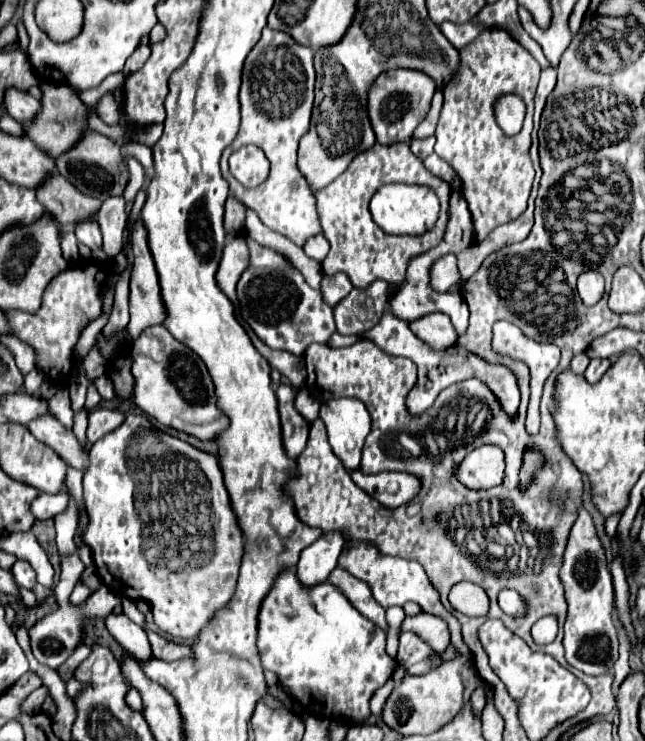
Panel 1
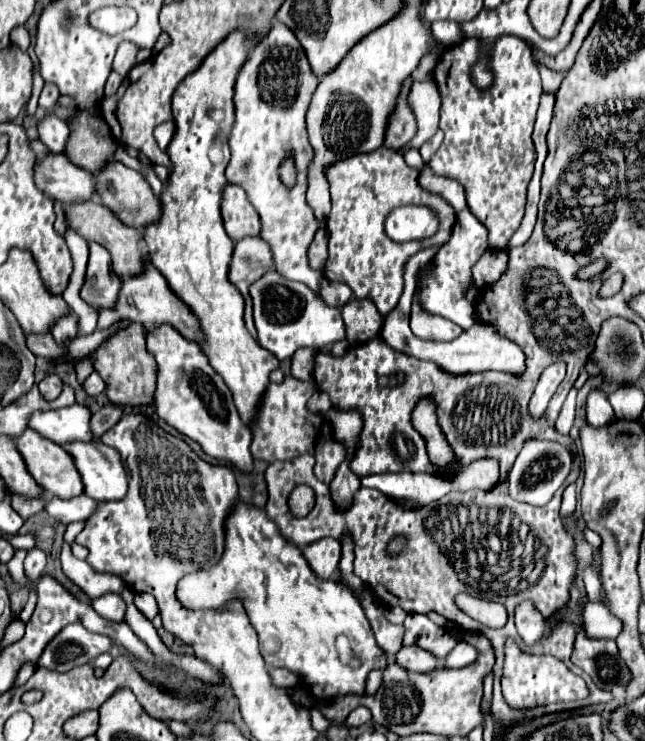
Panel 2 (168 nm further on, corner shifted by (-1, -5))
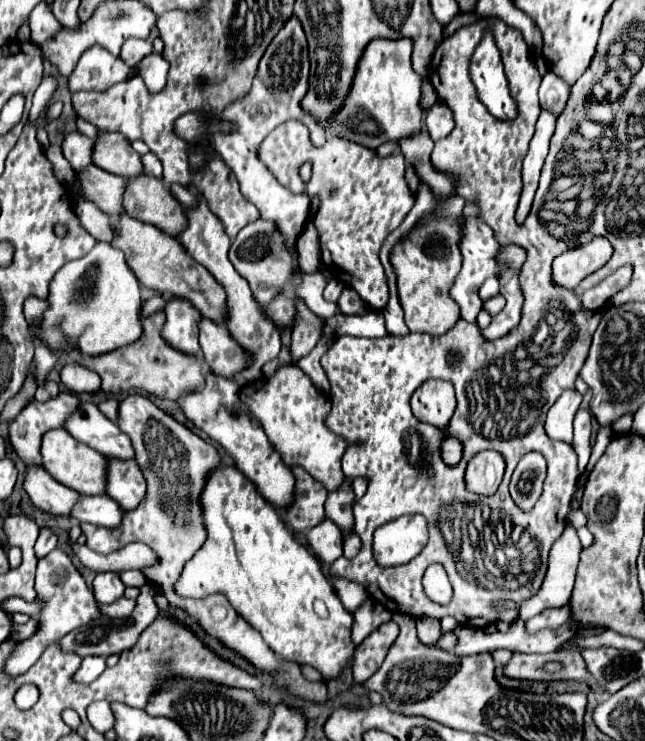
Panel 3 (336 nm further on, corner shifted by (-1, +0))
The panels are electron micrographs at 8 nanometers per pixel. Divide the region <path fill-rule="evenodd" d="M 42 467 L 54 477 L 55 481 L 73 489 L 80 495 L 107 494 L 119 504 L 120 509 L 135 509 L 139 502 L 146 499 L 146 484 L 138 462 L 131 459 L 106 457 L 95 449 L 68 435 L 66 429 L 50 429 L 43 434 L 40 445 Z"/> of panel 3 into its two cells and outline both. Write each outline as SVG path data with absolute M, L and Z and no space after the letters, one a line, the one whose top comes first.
M50 429L43 434L40 445L42 467L55 481L73 489L80 495L104 494L104 476L107 471L107 457L89 448L68 435L66 429Z
M107 457L107 471L104 476L104 494L115 500L120 509L135 509L146 499L146 484L138 462L131 459Z

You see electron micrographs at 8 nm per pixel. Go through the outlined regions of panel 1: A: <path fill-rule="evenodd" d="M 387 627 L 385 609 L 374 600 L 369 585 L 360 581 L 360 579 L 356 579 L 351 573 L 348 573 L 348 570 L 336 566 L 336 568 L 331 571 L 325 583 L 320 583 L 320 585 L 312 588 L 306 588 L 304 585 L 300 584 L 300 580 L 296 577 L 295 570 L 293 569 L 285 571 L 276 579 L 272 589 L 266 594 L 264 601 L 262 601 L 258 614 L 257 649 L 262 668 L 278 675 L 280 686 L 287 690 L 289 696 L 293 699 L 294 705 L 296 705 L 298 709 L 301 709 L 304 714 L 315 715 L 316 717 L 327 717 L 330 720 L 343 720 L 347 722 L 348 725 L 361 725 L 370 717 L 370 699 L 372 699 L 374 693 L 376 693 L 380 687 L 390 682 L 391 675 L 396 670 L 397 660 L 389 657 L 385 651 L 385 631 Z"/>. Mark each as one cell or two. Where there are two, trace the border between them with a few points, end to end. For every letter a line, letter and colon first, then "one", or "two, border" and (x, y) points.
A: two, border (327, 581), (331, 582), (361, 614), (384, 631)

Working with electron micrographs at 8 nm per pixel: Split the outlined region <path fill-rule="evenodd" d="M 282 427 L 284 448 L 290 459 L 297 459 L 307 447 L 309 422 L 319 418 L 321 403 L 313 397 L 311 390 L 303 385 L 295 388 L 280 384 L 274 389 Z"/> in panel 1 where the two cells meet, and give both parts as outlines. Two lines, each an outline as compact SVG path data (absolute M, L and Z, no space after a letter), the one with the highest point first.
M280 384L274 389L282 427L284 448L290 459L297 459L307 447L309 422L295 408L294 401L299 391L291 385Z
M303 385L299 388L294 405L298 413L305 417L306 421L311 422L319 418L321 403L313 397L311 390L307 386Z

